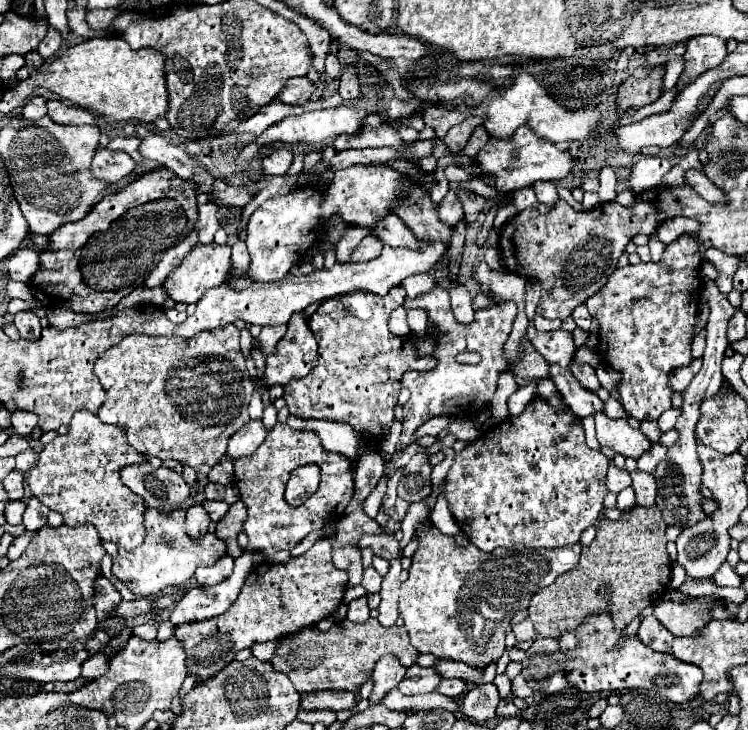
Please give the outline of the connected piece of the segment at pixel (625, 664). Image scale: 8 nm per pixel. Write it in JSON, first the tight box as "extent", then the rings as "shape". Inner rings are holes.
{"extent":[559,614,703,704],"shape":[[[609,614],[587,616],[585,622],[573,630],[563,632],[559,638],[561,652],[567,652],[563,670],[567,672],[569,682],[581,692],[615,692],[623,688],[647,688],[661,692],[667,700],[675,704],[691,702],[699,694],[699,684],[703,680],[703,672],[693,666],[677,660],[673,654],[653,652],[645,648],[639,638],[623,640],[621,632],[613,630]]]}

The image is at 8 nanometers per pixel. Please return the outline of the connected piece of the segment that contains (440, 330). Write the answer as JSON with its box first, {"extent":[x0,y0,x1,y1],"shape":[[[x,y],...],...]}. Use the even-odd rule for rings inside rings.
{"extent":[397,286,517,448],"shape":[[[435,286],[431,292],[415,298],[415,300],[405,300],[403,306],[407,310],[411,310],[411,308],[427,310],[429,322],[433,322],[433,326],[437,328],[433,332],[433,338],[437,342],[437,350],[433,352],[433,356],[439,360],[439,364],[431,372],[405,372],[405,376],[401,378],[401,384],[405,388],[409,388],[411,398],[403,406],[403,434],[401,434],[397,448],[415,442],[417,440],[413,436],[415,428],[421,426],[425,420],[429,420],[431,416],[473,414],[473,412],[489,406],[489,402],[495,394],[495,388],[497,388],[497,376],[503,370],[507,370],[507,362],[501,354],[501,348],[511,332],[511,324],[517,314],[517,306],[511,302],[509,304],[505,302],[505,304],[495,304],[491,308],[477,310],[475,320],[467,326],[459,324],[453,318],[453,312],[449,306],[449,294],[439,286]],[[465,350],[481,354],[481,362],[475,366],[459,364],[457,354],[465,352]]]}

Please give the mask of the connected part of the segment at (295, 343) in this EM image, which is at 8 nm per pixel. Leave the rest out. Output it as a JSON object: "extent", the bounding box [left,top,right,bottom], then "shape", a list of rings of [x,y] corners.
{"extent":[263,312,317,386],"shape":[[[303,312],[293,316],[287,324],[287,334],[277,342],[275,352],[267,356],[263,380],[267,386],[281,384],[289,380],[301,380],[317,364],[317,340],[309,332],[309,324]]]}

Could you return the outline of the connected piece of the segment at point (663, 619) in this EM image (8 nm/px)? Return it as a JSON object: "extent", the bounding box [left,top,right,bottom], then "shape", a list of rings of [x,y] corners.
{"extent":[655,596,715,636],"shape":[[[715,596],[701,598],[701,608],[697,608],[697,602],[693,604],[677,604],[671,600],[663,600],[655,606],[655,618],[673,634],[673,636],[693,636],[699,628],[703,628],[711,616],[707,612],[707,604],[715,600]]]}

